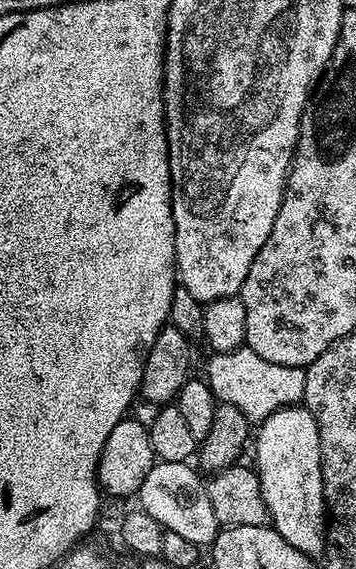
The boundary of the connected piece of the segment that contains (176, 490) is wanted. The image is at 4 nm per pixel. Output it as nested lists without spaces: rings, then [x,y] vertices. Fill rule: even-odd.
[[[154,462],[147,478],[140,485],[137,503],[145,513],[159,522],[166,532],[180,535],[192,545],[209,547],[212,546],[221,526],[215,518],[215,511],[212,510],[208,486],[200,476],[202,477],[202,474],[190,462]]]

